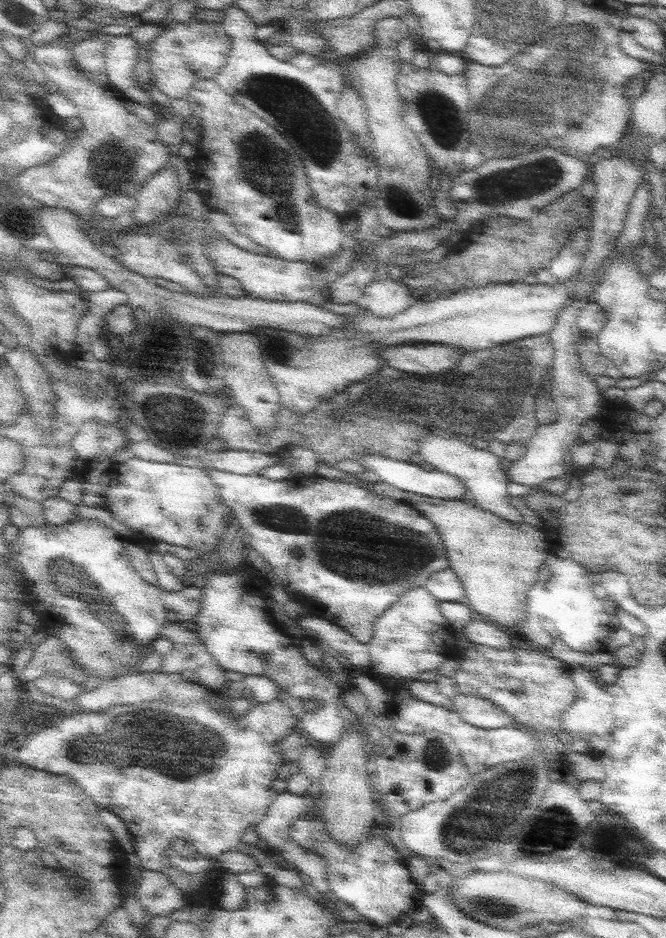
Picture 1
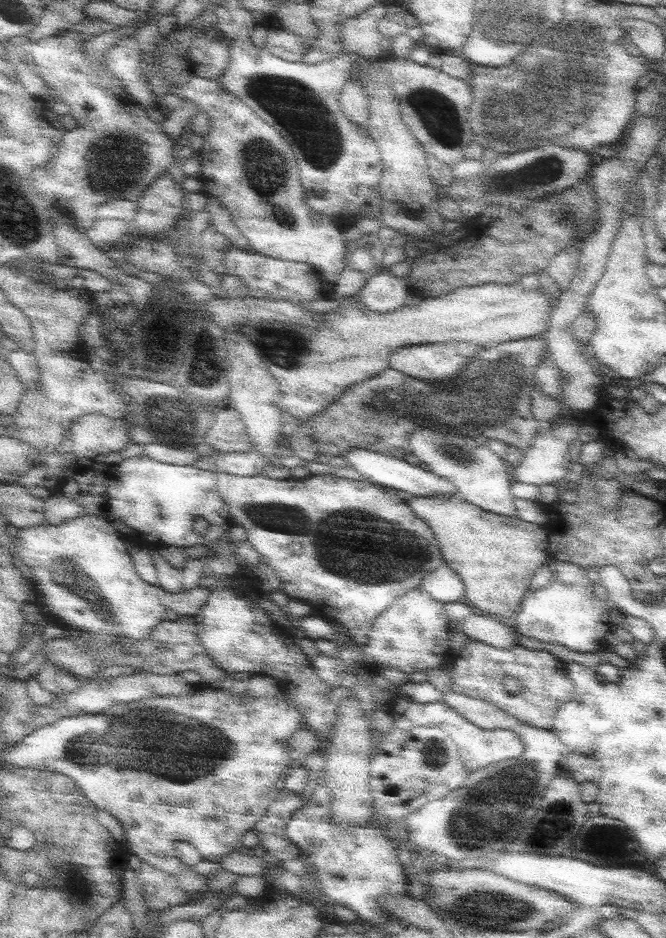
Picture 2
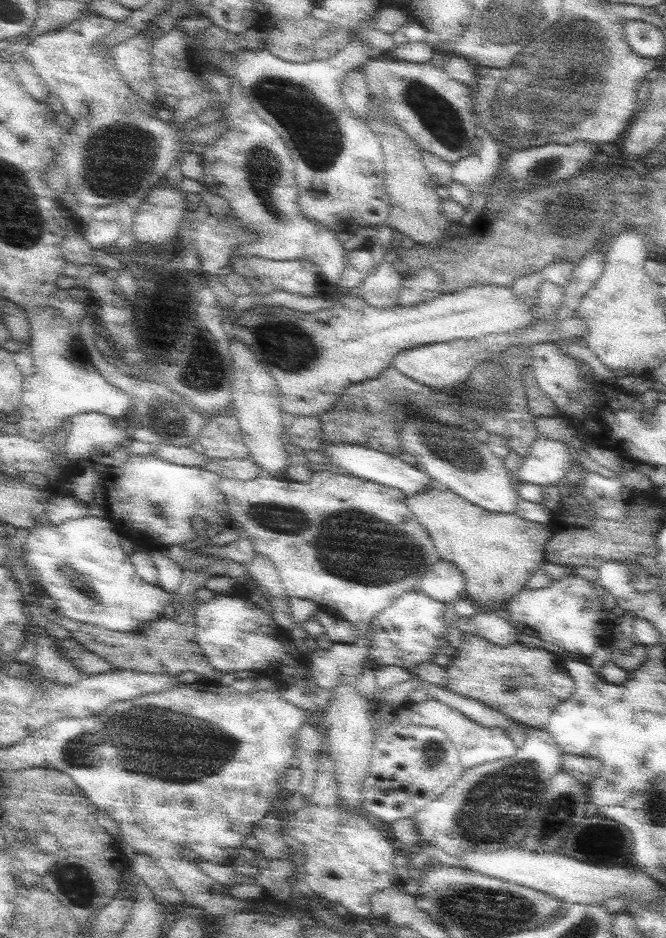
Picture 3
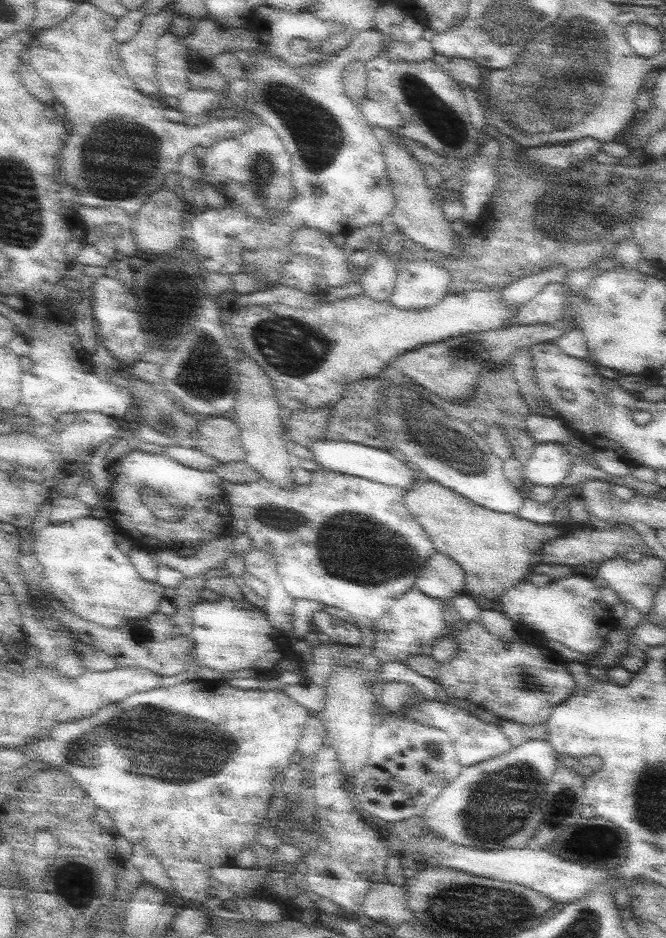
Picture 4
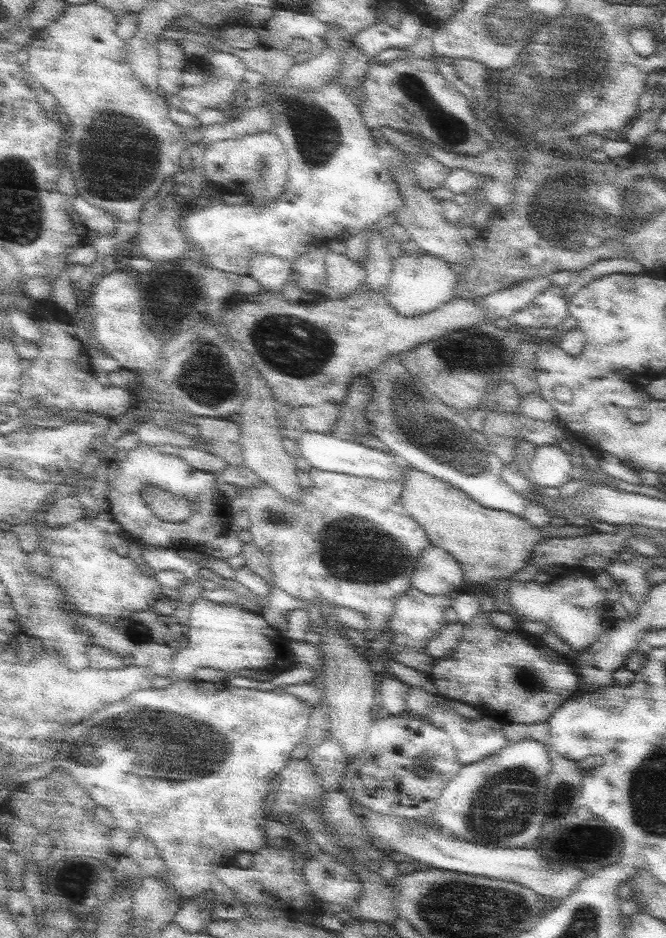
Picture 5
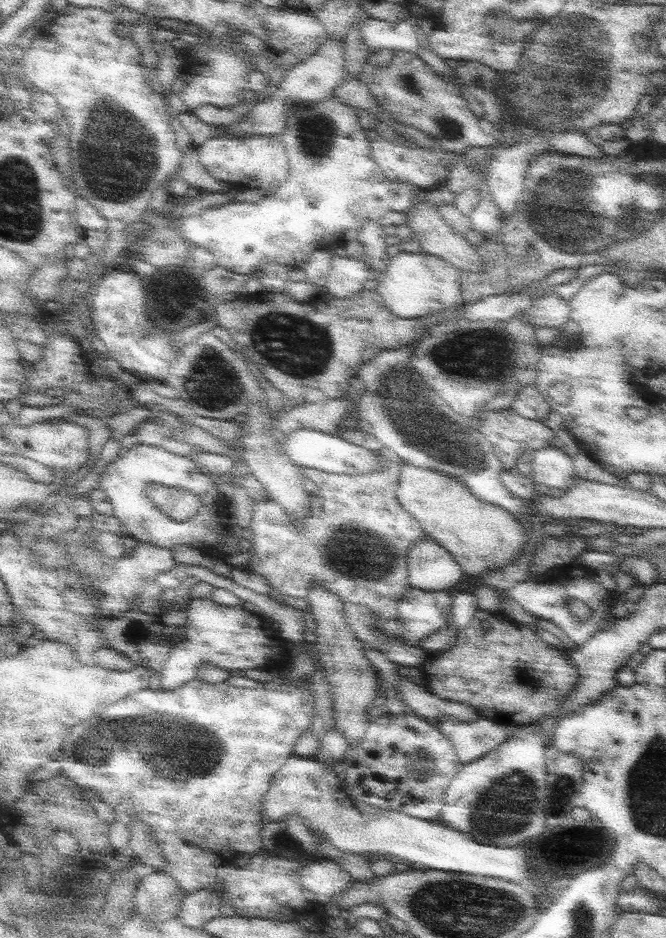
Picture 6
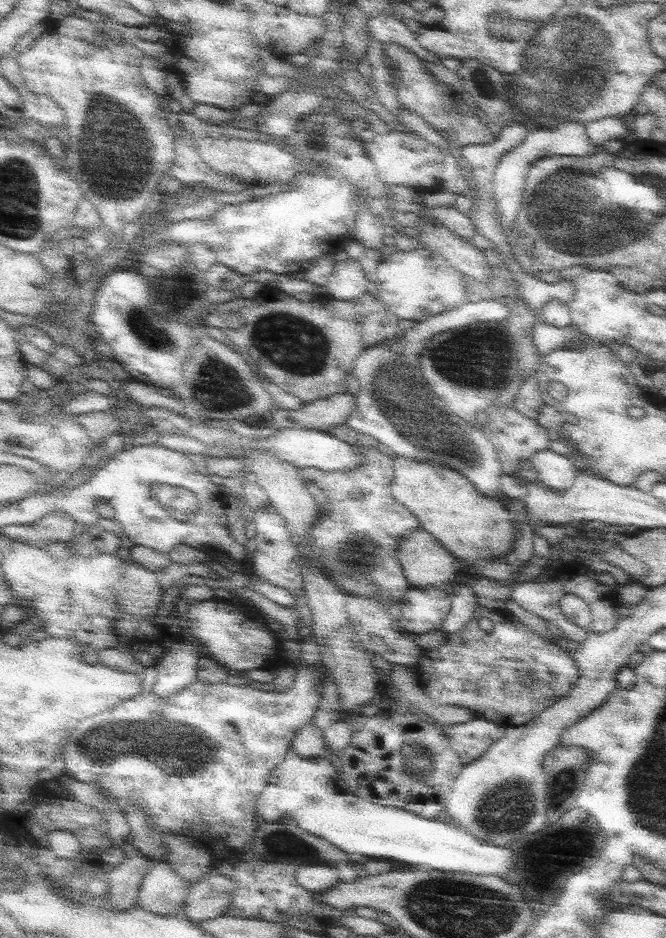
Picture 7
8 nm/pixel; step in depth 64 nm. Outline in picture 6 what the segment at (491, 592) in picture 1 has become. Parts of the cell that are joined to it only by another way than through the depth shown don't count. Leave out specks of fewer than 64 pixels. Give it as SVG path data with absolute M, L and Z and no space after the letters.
M403 462L397 498L401 506L421 524L423 532L455 558L467 578L479 578L485 576L487 570L511 566L511 562L519 558L523 544L529 540L523 524L517 522L511 512L477 500L461 480L439 470L417 468Z

